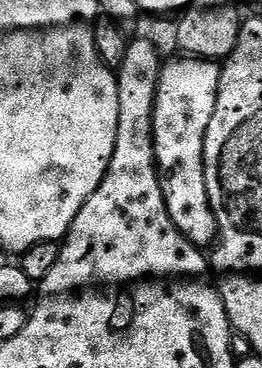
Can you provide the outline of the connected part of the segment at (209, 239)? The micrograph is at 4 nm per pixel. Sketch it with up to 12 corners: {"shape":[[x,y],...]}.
{"shape":[[161,64],[152,116],[162,195],[190,243],[218,234],[204,140],[221,66]]}

